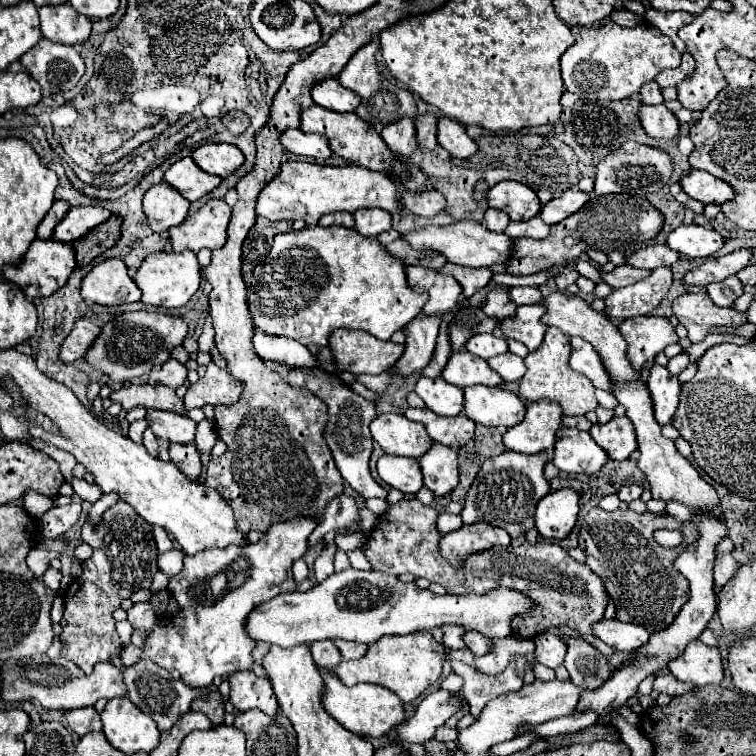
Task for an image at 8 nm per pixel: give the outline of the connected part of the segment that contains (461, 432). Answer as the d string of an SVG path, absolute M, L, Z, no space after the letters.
M407 409L405 417L423 423L433 441L453 449L465 445L475 431L475 423L463 413L457 417L441 417L429 409Z

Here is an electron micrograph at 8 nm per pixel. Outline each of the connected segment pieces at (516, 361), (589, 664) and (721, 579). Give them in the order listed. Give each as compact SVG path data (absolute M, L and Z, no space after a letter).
M503 353L499 357L493 357L487 361L501 377L505 383L511 381L519 381L525 375L525 363L521 357L513 355L513 353Z
M567 639L567 655L563 665L567 667L571 681L587 689L597 689L609 675L605 655L581 639Z
M717 553L715 559L715 585L723 587L727 585L735 575L737 575L739 563L735 561L735 557L731 553Z

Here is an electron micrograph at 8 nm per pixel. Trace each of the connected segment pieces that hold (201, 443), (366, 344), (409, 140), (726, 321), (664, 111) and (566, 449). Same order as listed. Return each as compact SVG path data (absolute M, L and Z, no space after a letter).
M205 419L205 421L197 423L197 431L195 431L195 447L197 447L197 451L201 455L211 453L215 441L217 441L217 431L215 431L213 421Z
M335 329L329 335L333 359L343 369L353 373L379 375L387 371L403 353L403 345L375 339L365 331Z
M399 119L397 123L387 125L381 131L381 137L387 143L387 147L391 147L391 151L395 151L395 155L411 157L417 149L413 119Z
M685 293L675 299L673 313L681 325L687 327L691 341L703 341L709 333L721 327L739 329L745 325L745 315L733 309L717 307L707 295Z
M661 103L661 105L643 105L639 109L639 119L643 129L659 141L675 141L679 137L679 121L677 117Z
M561 427L555 437L553 465L565 473L593 475L609 461L609 455L585 431Z

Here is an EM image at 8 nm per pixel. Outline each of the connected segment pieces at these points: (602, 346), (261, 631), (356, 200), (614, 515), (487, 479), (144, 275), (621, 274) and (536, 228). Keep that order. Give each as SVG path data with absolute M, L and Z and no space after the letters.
M555 291L555 293L547 295L547 299L543 299L541 305L545 307L545 315L541 319L545 325L559 327L565 335L583 337L585 341L589 341L599 351L599 355L601 355L601 359L603 359L603 363L605 363L611 379L615 381L615 397L617 397L617 401L621 405L625 405L627 417L631 419L631 423L635 427L637 449L639 449L639 461L637 461L637 465L645 473L647 481L651 483L653 497L655 499L677 499L683 505L687 505L689 509L713 511L713 513L721 515L719 497L717 497L715 489L705 479L701 479L701 475L697 473L697 469L681 453L677 453L673 441L669 441L669 439L665 439L661 435L661 427L659 427L659 423L653 417L653 403L651 403L649 391L641 383L641 373L637 373L629 365L629 361L625 357L627 343L619 335L619 331L613 325L613 321L609 321L603 313L595 311L581 297L567 295L563 291Z
M349 567L333 573L305 593L281 593L261 603L247 617L247 631L253 639L279 647L311 645L323 639L347 639L369 645L385 635L429 631L445 623L457 623L467 631L503 639L511 635L511 619L529 607L531 601L513 589L493 589L487 595L435 595L429 589L419 589L415 583L401 583L397 577L381 571L357 571Z
M287 161L281 165L279 175L259 193L257 215L269 221L303 219L307 225L317 225L321 215L333 211L353 213L363 207L379 207L389 213L401 213L401 193L403 189L399 189L387 173L367 171L359 165L329 167L307 161Z
M593 507L585 519L583 525L579 529L579 547L585 551L587 559L585 563L605 581L605 589L611 597L611 601L615 603L615 619L619 621L627 621L627 623L639 623L645 625L647 629L651 629L651 633L657 633L665 627L671 625L671 621L677 617L677 613L681 611L681 607L687 603L689 599L689 581L687 577L683 577L679 571L673 569L673 559L677 557L681 547L663 547L655 541L653 533L657 529L677 529L683 533L683 547L697 541L697 527L695 523L681 523L675 517L667 515L667 513L635 513L631 509L617 509L617 511L603 511L599 507Z
M505 451L493 459L485 459L471 489L467 491L465 507L461 511L463 523L485 521L505 529L513 539L527 533L531 527L535 527L533 513L537 501L551 491L547 479L543 477L545 463L547 463L545 451L535 455Z
M161 251L161 253L147 255L147 259L141 263L137 275L133 277L133 281L143 291L141 301L145 305L173 309L173 307L183 307L197 293L199 283L201 283L201 269L199 269L199 263L197 263L197 257L193 251L181 251L181 253Z
M623 265L623 267L615 267L615 269L609 271L609 273L601 273L601 277L603 277L603 281L609 283L611 287L621 289L621 287L627 287L627 285L631 285L631 283L643 281L649 273L651 273L651 271L647 271L647 269L637 269L637 267L627 267L627 265Z
M533 217L527 221L511 221L505 229L505 235L509 237L533 237L533 239L545 239L551 231L551 225L543 223L543 219Z

